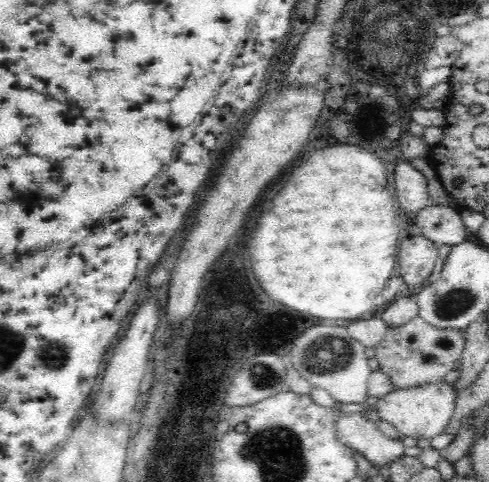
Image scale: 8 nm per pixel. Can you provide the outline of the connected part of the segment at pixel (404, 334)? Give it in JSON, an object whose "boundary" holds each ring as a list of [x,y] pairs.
{"boundary":[[[417,315],[402,326],[388,328],[374,349],[374,357],[380,372],[390,378],[394,390],[408,389],[444,380],[454,361],[461,357],[464,346],[462,330],[433,328]]]}

